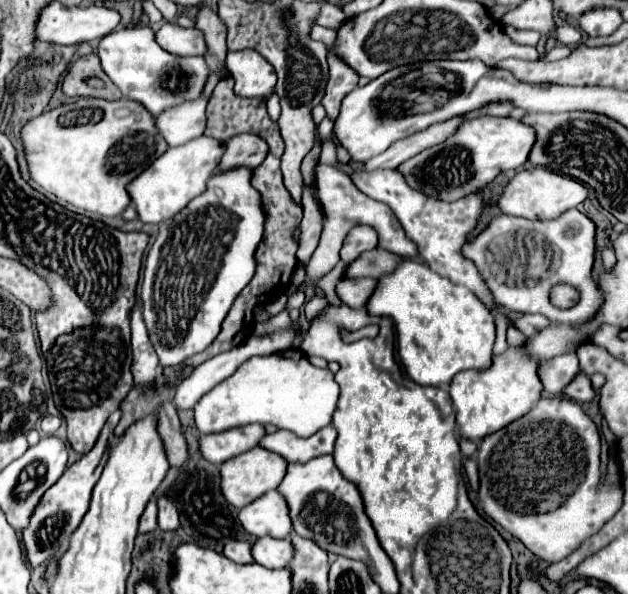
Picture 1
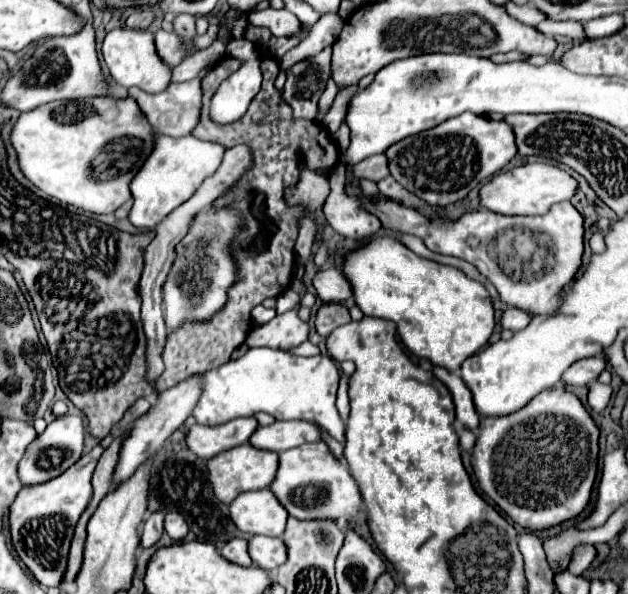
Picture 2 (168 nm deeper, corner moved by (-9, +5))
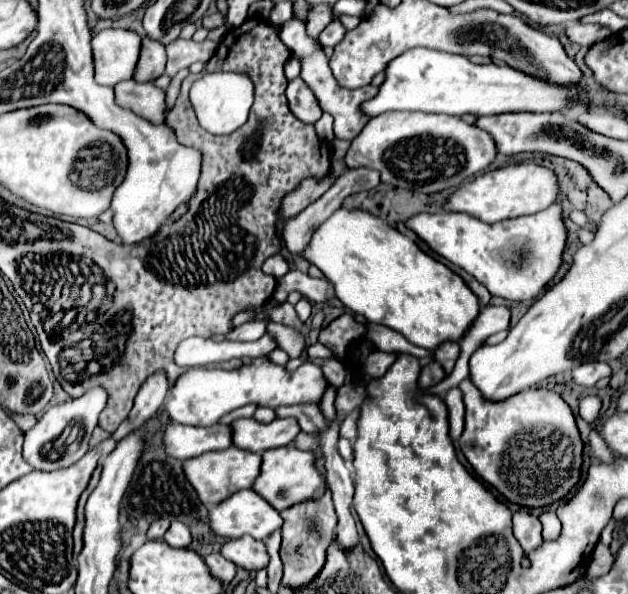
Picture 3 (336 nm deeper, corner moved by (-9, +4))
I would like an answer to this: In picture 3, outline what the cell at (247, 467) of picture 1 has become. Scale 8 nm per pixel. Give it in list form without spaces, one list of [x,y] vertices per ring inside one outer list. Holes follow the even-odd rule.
[[[229,447],[225,451],[211,451],[211,453],[203,453],[195,459],[187,459],[183,463],[183,469],[185,469],[187,481],[197,489],[199,499],[205,505],[219,505],[221,501],[225,501],[225,497],[231,497],[233,493],[237,493],[241,489],[253,487],[253,481],[261,473],[261,455],[239,449],[239,447]]]

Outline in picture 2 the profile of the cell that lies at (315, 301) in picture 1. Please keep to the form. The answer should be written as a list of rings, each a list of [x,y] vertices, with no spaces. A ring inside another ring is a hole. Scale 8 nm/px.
[[[323,304],[317,312],[317,334],[327,338],[335,328],[351,322],[349,310],[341,304]]]

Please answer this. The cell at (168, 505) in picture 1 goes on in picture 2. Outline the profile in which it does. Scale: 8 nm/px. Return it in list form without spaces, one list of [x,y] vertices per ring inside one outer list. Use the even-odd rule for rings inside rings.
[[[169,512],[165,516],[165,532],[169,534],[171,540],[177,540],[177,542],[181,542],[187,536],[189,528],[187,528],[185,520],[181,520],[179,512]]]

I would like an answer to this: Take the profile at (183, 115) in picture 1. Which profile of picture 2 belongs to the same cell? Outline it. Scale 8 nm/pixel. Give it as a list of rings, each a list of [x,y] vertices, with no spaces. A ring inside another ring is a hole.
[[[193,78],[189,82],[181,82],[181,84],[169,84],[169,88],[159,92],[159,94],[147,94],[147,92],[143,92],[139,88],[129,88],[127,96],[137,102],[137,106],[143,112],[143,116],[147,118],[147,122],[153,126],[153,130],[157,134],[165,134],[165,136],[177,138],[177,136],[191,134],[193,128],[197,126],[199,106],[201,106],[199,78]]]

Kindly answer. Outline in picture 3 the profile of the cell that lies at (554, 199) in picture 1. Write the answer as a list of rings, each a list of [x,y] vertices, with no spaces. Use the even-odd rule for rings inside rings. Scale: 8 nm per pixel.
[[[519,163],[519,165],[509,165],[509,167],[501,167],[501,169],[477,175],[473,181],[459,187],[449,197],[449,201],[445,203],[445,209],[469,213],[485,223],[497,223],[497,221],[543,211],[557,201],[557,195],[559,195],[557,173],[537,163]]]

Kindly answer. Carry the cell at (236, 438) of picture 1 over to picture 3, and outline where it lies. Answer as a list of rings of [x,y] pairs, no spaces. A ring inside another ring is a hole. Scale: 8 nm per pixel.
[[[169,423],[163,435],[165,451],[175,459],[191,459],[207,451],[221,451],[233,445],[231,425],[211,425],[211,427],[191,427]]]

